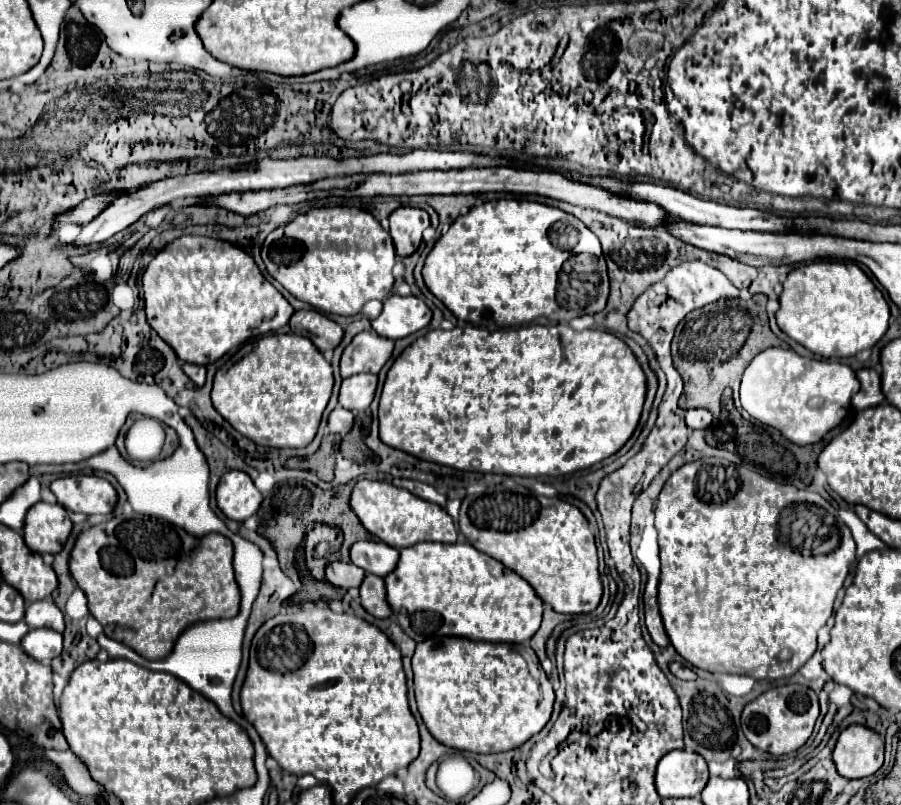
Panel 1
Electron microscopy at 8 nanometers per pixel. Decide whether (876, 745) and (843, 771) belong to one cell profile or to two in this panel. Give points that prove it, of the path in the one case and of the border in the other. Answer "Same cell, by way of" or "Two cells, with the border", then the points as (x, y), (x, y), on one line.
Same cell, by way of (858, 762)

